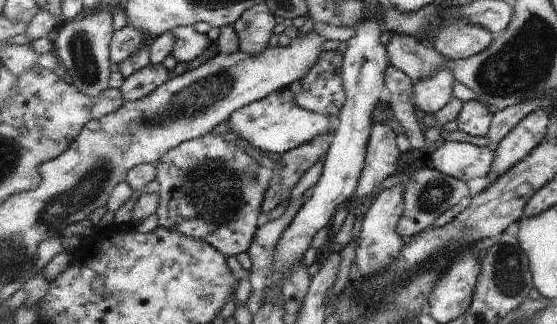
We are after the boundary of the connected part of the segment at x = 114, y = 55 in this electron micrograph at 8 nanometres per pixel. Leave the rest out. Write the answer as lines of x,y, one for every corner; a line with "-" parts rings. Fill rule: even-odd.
127,24
114,33
110,51
111,62
120,65
123,61
133,57
137,51
141,51
141,47
145,47
149,43
152,43
149,41
149,35
141,33
133,25

